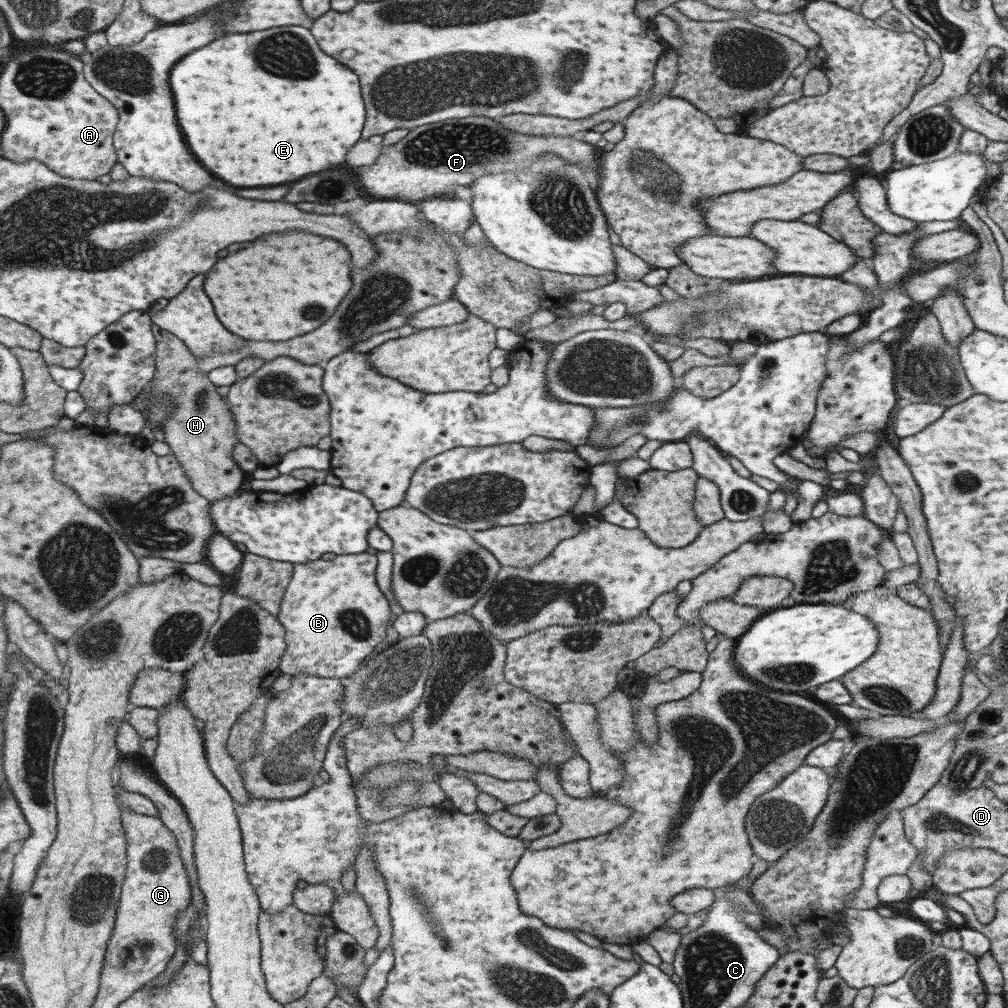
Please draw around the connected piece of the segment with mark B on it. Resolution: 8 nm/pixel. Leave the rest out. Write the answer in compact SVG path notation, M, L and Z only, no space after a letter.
M360 553L336 555L333 560L313 560L292 564L293 574L284 590L276 620L284 630L285 650L279 661L279 671L286 675L307 673L309 675L338 679L351 676L363 658L385 637L389 619L389 602L381 594L375 582L376 557Z

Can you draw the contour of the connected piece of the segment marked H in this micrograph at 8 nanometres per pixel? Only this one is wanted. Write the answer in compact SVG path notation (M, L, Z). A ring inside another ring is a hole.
M155 323L151 324L151 330L155 341L155 369L148 383L148 385L151 385L151 388L149 388L151 398L147 400L147 404L159 401L159 397L163 393L167 393L169 403L173 407L171 414L167 418L163 418L165 419L163 426L161 426L163 442L170 448L170 453L181 465L183 473L187 475L191 487L197 491L197 494L205 498L208 503L230 498L240 490L240 486L243 484L243 472L231 458L233 445L240 443L235 438L235 422L231 420L230 405L224 398L223 389L211 384L207 376L197 370L196 357L173 333L163 330Z

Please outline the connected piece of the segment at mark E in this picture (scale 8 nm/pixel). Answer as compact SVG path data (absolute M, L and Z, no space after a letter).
M308 25L304 26L277 26L267 30L255 30L251 33L243 34L227 34L219 40L209 42L207 46L201 46L197 50L193 50L191 54L183 56L177 64L171 67L169 72L169 88L173 94L173 102L175 102L175 116L177 116L177 124L183 132L183 138L191 150L191 154L203 164L203 168L207 166L207 170L211 174L215 174L219 180L237 186L237 188L257 188L257 186L275 186L275 184L283 184L287 180L297 180L305 174L311 172L321 172L331 168L333 164L343 162L347 150L355 144L355 140L359 138L361 126L363 126L363 118L365 118L365 110L363 110L363 100L359 94L359 86L357 86L357 76L347 70L345 66L341 66L339 62L335 62L333 58L321 54L321 50L317 48L315 40L309 33Z

